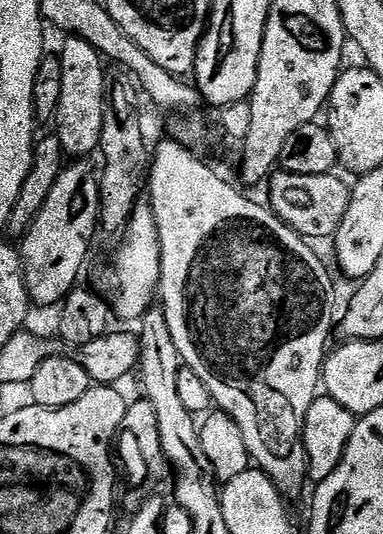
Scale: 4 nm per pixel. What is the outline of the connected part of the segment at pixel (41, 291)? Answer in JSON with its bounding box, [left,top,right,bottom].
[18,161,100,307]

